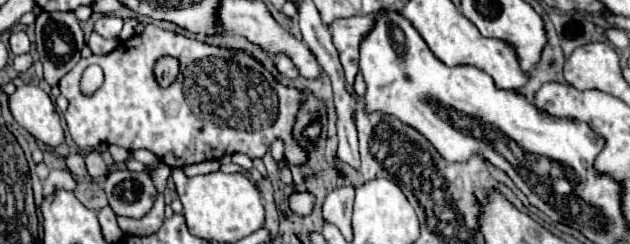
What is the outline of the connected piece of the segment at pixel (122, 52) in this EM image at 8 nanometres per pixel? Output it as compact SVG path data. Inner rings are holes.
M148 23L142 33L120 41L120 45L108 55L92 55L80 59L78 65L60 79L60 91L68 99L68 111L64 121L74 143L88 151L100 143L120 145L128 151L148 149L168 167L188 167L208 159L222 159L232 153L246 153L252 159L262 159L264 153L276 139L284 141L284 157L288 163L300 167L308 163L308 149L294 137L296 113L304 103L304 93L296 87L288 87L276 81L276 77L250 53L242 49L226 49L218 45L208 45L198 39L184 37L174 31L166 31ZM162 55L172 55L180 61L180 73L176 81L168 87L158 85L154 77L154 63ZM88 65L100 65L104 71L104 85L92 95L84 97L80 93L80 75Z

